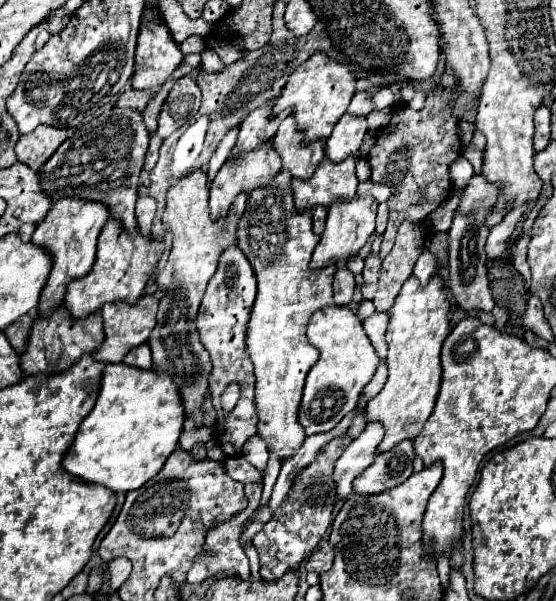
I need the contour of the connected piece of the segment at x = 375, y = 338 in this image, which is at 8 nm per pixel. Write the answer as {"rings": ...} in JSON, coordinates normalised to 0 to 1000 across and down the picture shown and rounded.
{"rings":[[[671,521],[667,527],[660,527],[653,534],[653,544],[656,544],[656,554],[667,567],[667,574],[674,577],[678,591],[685,601],[696,597],[696,571],[692,571],[692,547],[696,547],[696,537],[700,537],[700,527],[696,521]]]}

